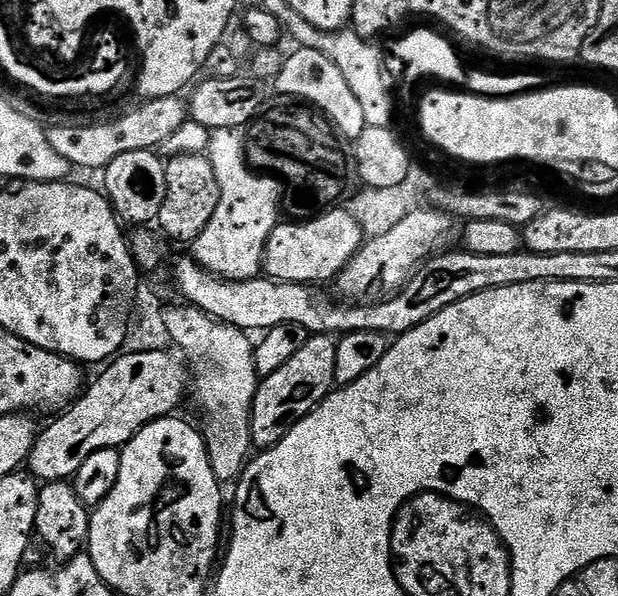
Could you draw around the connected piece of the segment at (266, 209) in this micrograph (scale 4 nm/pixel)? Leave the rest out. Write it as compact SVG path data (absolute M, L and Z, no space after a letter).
M235 129L211 130L212 138L208 144L208 162L214 167L214 175L218 179L220 198L218 207L214 207L214 215L210 223L191 242L191 256L215 277L223 277L225 281L249 281L252 277L261 276L264 264L264 252L268 246L270 235L278 228L276 221L280 217L281 182L271 175L257 175L250 168L244 156L244 138Z

